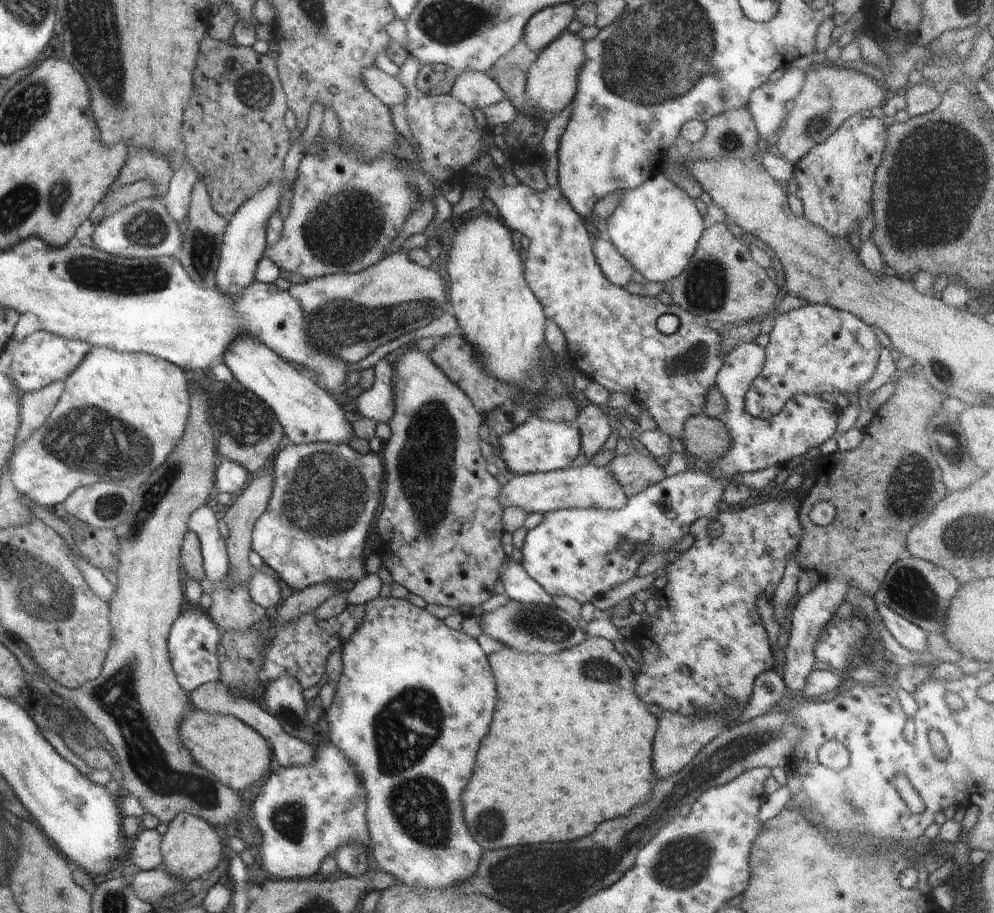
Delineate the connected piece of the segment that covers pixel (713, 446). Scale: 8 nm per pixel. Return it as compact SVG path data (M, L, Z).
M706 414L692 415L685 422L681 440L686 451L712 464L731 447L731 436L724 422Z

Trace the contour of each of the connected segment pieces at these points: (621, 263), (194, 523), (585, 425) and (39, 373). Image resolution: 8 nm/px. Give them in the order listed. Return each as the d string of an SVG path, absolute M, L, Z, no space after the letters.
M596 236L593 241L593 253L604 276L611 283L624 287L631 281L635 268L610 241Z
M206 504L197 508L191 515L188 521L188 530L193 530L199 538L201 553L203 556L203 569L207 578L214 583L222 581L230 570L230 557L227 551L226 539L220 535L218 529L218 518L215 515L216 511L209 509Z
M591 402L581 406L575 424L581 434L580 451L591 459L617 436L602 409Z
M39 329L27 335L23 340L12 339L10 349L10 378L14 380L20 393L36 392L54 381L64 380L75 372L91 350L90 344L62 337Z

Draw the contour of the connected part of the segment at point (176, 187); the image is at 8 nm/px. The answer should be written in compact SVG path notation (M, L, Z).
M186 162L181 169L173 171L171 181L164 190L165 195L160 196L179 229L184 229L186 226L192 187L196 181L198 181L197 172L192 165Z

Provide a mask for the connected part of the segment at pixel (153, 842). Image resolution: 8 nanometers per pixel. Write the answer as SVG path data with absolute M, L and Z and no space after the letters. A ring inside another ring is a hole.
M145 829L137 835L129 864L136 870L149 871L163 866L161 840L163 835L156 829Z

